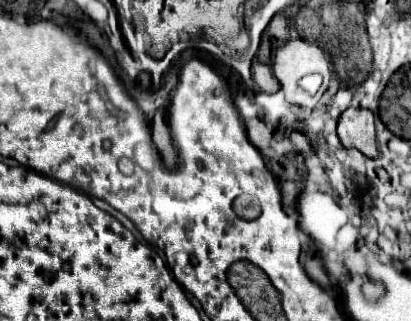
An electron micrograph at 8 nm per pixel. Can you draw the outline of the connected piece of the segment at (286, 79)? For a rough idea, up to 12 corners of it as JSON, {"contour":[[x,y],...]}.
{"contour":[[309,41],[277,49],[273,75],[287,101],[313,107],[299,79],[331,73],[325,53]]}

